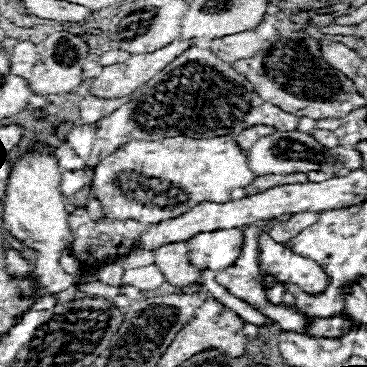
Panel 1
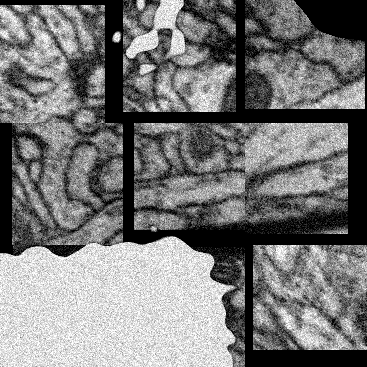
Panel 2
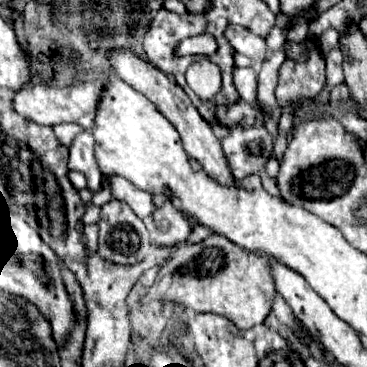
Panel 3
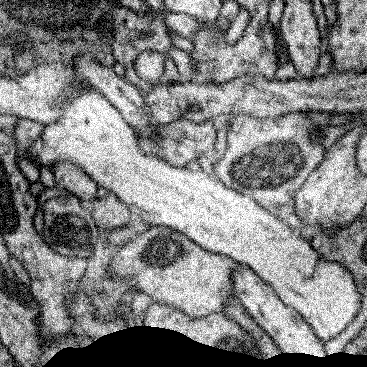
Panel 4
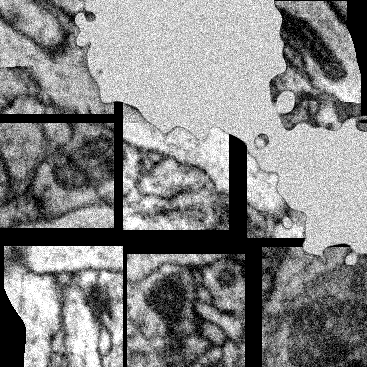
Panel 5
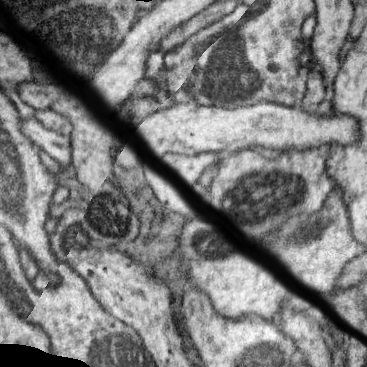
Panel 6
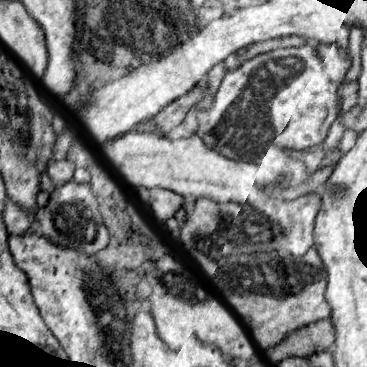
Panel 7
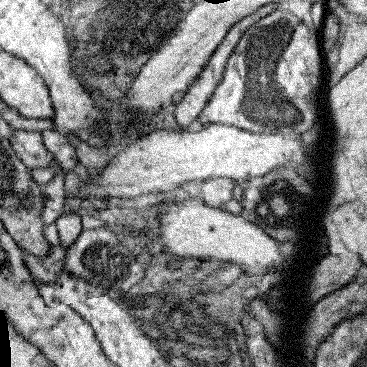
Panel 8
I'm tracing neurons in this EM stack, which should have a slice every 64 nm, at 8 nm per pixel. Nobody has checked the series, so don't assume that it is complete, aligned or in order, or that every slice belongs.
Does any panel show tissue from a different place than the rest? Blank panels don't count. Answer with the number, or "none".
1

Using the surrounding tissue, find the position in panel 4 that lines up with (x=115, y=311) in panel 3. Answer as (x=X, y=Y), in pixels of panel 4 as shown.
(x=62, y=299)

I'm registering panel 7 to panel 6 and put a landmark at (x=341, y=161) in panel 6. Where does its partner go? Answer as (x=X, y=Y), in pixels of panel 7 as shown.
(x=334, y=223)

